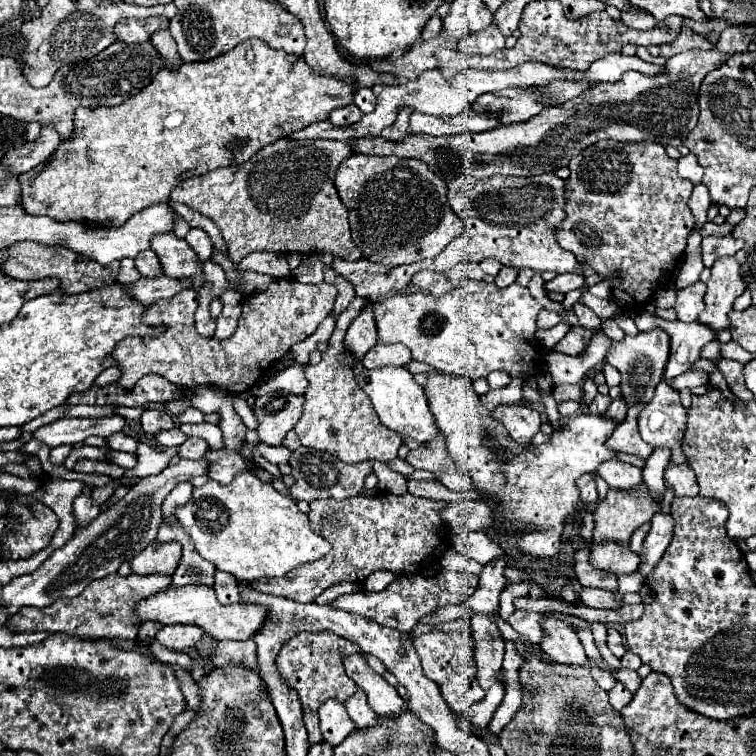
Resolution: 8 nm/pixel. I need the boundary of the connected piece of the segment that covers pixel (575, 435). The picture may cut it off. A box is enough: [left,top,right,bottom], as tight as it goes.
[424,369,614,559]

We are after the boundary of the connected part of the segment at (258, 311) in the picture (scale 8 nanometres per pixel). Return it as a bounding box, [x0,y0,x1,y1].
[112,279,334,393]

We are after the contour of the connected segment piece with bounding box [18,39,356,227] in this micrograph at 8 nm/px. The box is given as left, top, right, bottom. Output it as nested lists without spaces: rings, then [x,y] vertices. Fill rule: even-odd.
[[[248,39],[248,41],[240,43],[240,45],[236,45],[226,55],[220,55],[214,61],[184,63],[182,67],[178,67],[178,71],[158,71],[148,87],[144,87],[138,95],[126,99],[122,105],[96,107],[96,109],[80,107],[76,111],[76,121],[74,121],[72,137],[68,137],[66,141],[60,141],[58,149],[54,151],[54,155],[50,155],[50,159],[42,167],[42,171],[36,175],[36,169],[32,169],[28,173],[18,175],[18,181],[20,181],[20,187],[22,187],[20,207],[26,213],[30,213],[30,215],[46,215],[46,217],[50,217],[54,221],[78,221],[78,223],[86,223],[86,225],[104,225],[104,227],[112,225],[112,227],[120,227],[122,223],[126,223],[130,219],[130,215],[142,211],[144,207],[150,207],[150,205],[160,203],[160,201],[168,201],[170,199],[170,191],[178,183],[182,183],[184,179],[210,173],[210,171],[214,171],[218,167],[240,165],[240,163],[248,161],[252,155],[256,155],[262,147],[274,143],[276,139],[286,137],[290,131],[302,129],[302,127],[306,127],[310,123],[328,119],[328,115],[336,107],[346,107],[348,103],[352,103],[354,89],[356,87],[350,87],[350,83],[338,83],[338,79],[322,79],[322,75],[314,75],[314,71],[310,71],[310,65],[306,65],[304,59],[298,59],[294,55],[286,55],[284,51],[270,49],[260,39]]]

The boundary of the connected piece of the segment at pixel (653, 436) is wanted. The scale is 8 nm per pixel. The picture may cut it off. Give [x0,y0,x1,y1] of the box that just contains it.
[638,381,686,449]

